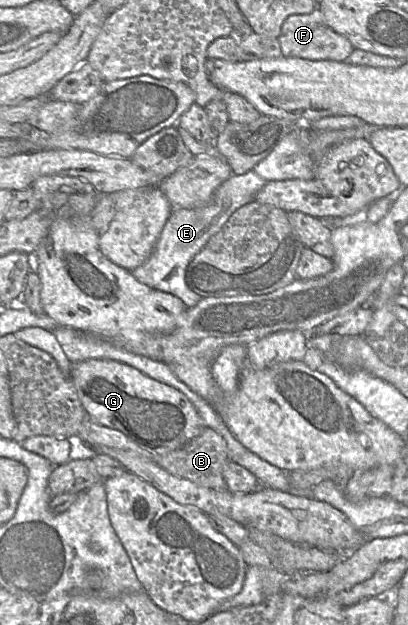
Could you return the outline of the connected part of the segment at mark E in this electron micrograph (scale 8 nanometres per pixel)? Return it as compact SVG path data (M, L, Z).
M253 170L242 175L232 174L215 190L206 205L188 209L173 207L152 254L142 265L130 271L131 274L148 287L176 296L187 308L197 305L202 297L194 293L185 282L188 264L238 208L255 200L266 183Z

